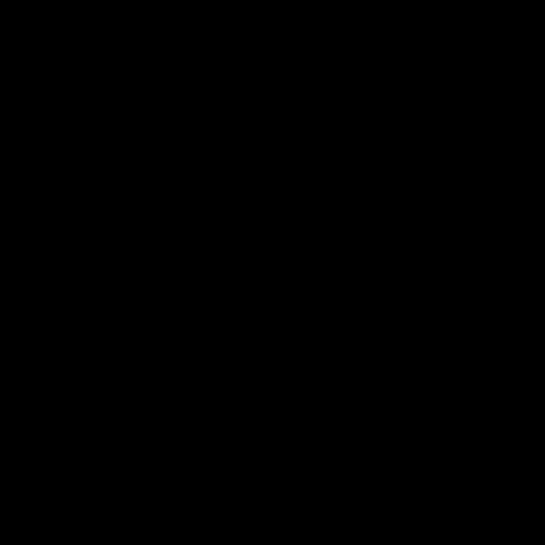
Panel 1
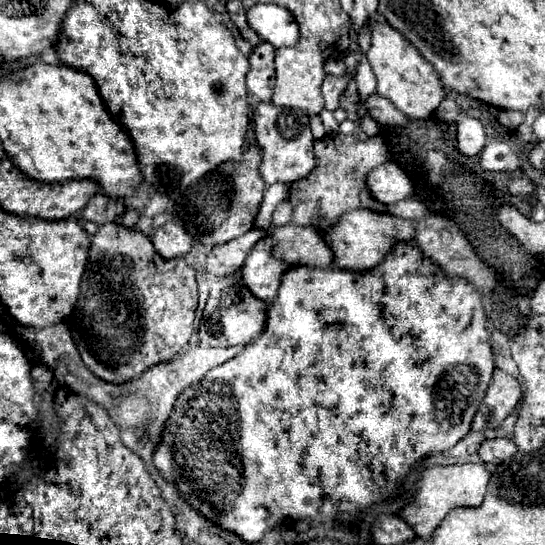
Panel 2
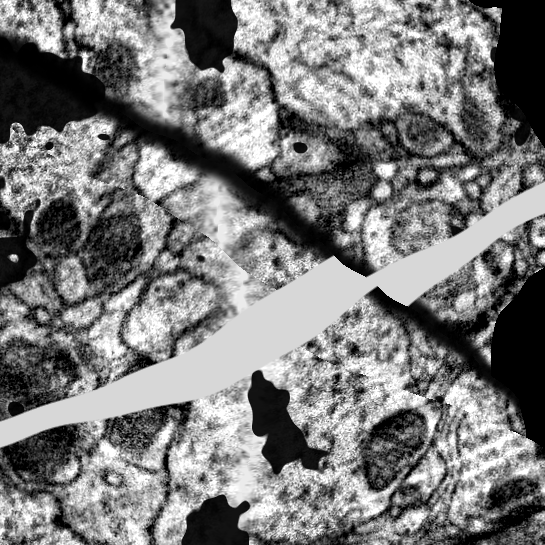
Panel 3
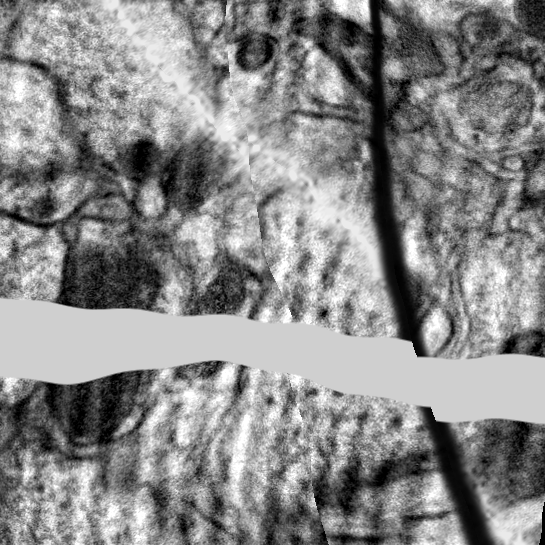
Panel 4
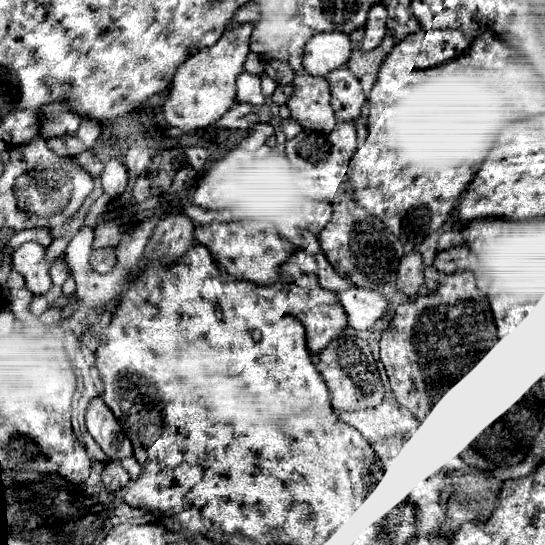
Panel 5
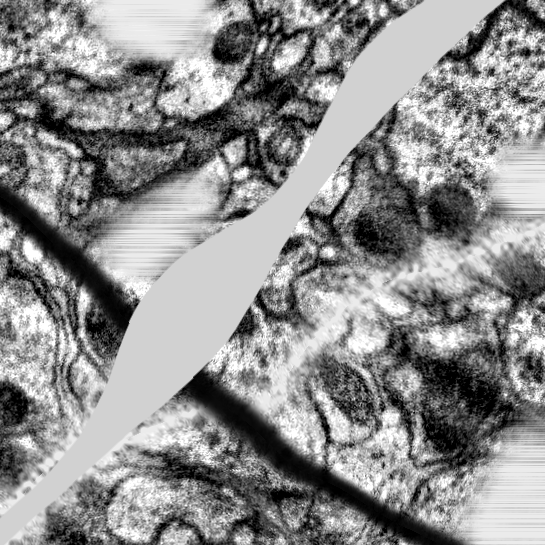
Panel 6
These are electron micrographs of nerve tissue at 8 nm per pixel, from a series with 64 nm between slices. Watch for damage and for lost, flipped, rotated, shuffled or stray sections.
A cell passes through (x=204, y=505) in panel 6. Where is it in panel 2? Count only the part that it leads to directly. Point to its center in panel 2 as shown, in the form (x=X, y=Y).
(x=441, y=488)

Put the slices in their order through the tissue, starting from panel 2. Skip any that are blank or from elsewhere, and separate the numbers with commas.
2, 5, 4, 3, 6

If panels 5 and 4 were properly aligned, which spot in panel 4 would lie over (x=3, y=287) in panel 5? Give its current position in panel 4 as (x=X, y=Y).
(x=532, y=187)

